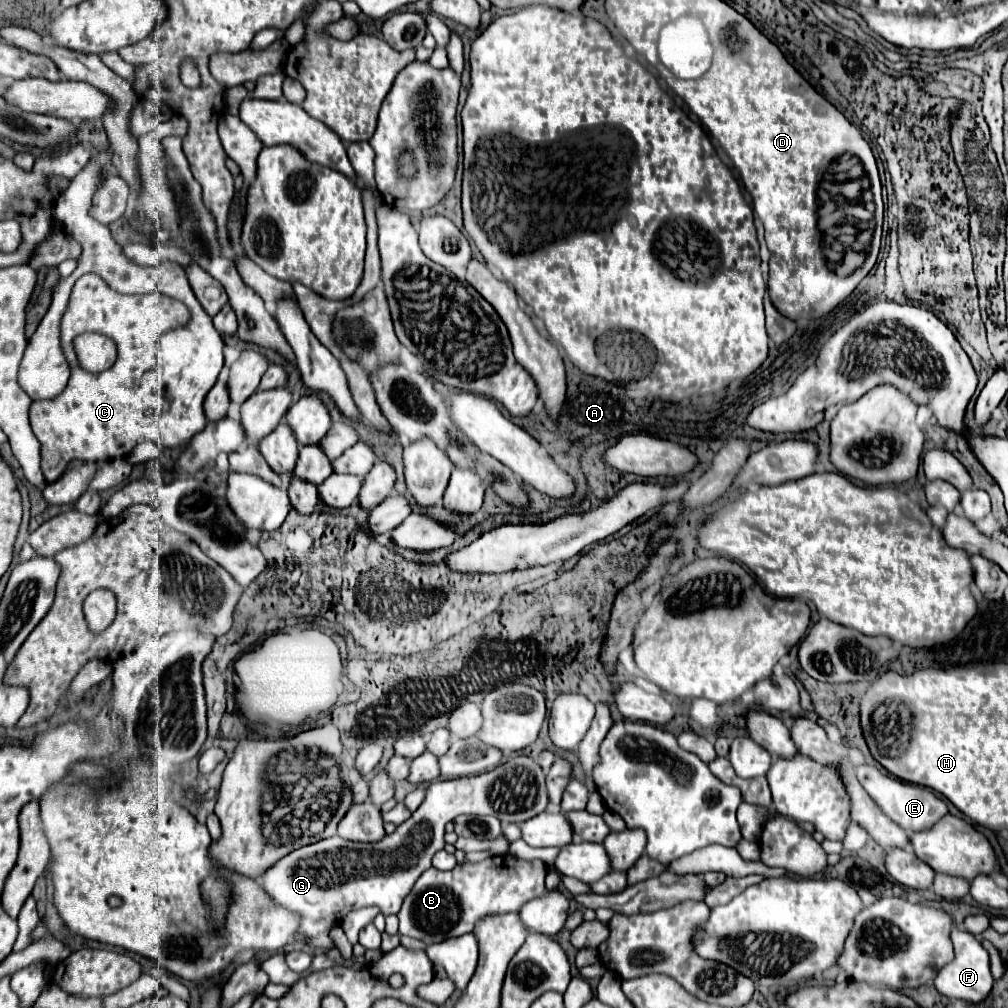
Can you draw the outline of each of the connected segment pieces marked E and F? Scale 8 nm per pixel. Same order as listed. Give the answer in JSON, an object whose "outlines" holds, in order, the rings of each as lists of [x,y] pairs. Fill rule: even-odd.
{"outlines":[[[[859,765],[857,767],[857,779],[865,787],[865,791],[871,795],[871,799],[883,809],[883,813],[889,819],[893,819],[895,823],[899,823],[899,827],[903,827],[909,833],[923,831],[923,829],[931,827],[931,823],[935,823],[937,819],[941,819],[947,813],[945,801],[939,799],[935,795],[935,791],[931,791],[929,787],[905,782],[897,777],[891,777],[891,775],[883,775],[873,765]]],[[[953,929],[951,931],[951,941],[953,941],[953,949],[955,949],[955,959],[947,965],[943,965],[935,977],[935,989],[949,997],[951,1001],[961,999],[961,1001],[971,1001],[971,1003],[979,1003],[981,999],[985,999],[993,987],[993,977],[989,971],[989,953],[987,949],[967,931],[963,929]]]]}

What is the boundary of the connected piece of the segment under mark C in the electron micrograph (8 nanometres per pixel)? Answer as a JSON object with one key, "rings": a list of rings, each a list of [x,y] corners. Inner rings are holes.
{"rings":[[[92,273],[77,280],[67,315],[63,315],[61,323],[61,343],[67,359],[71,359],[71,379],[55,399],[33,401],[29,410],[31,428],[41,443],[41,469],[49,483],[53,483],[73,459],[103,459],[89,487],[99,491],[111,489],[131,475],[133,465],[123,457],[127,457],[139,441],[161,441],[157,419],[163,413],[165,387],[153,371],[155,345],[165,331],[185,325],[187,319],[187,307],[163,293],[115,293]],[[81,333],[101,333],[115,341],[117,361],[113,367],[101,373],[89,373],[79,365],[73,341]]]}

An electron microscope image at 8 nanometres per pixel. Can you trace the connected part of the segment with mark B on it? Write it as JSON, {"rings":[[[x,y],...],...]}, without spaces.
{"rings":[[[497,855],[479,863],[457,865],[451,871],[437,871],[431,867],[417,879],[397,913],[399,935],[409,935],[429,947],[471,933],[481,919],[519,911],[527,901],[541,897],[545,893],[545,875],[547,867],[543,861],[527,863],[511,855]]]}

